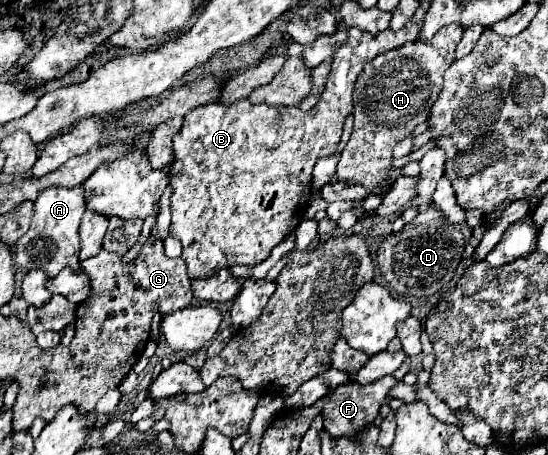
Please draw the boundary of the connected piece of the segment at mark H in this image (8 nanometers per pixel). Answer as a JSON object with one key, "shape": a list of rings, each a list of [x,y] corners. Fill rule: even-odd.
{"shape":[[[457,24],[445,26],[431,42],[405,42],[399,48],[393,48],[385,54],[379,54],[371,62],[365,64],[361,70],[355,92],[353,92],[353,116],[355,116],[355,128],[351,132],[351,138],[341,154],[339,166],[337,166],[337,178],[341,182],[357,182],[369,190],[379,190],[379,184],[389,176],[391,172],[391,150],[397,142],[401,142],[405,136],[409,136],[415,126],[423,124],[429,118],[429,110],[433,102],[437,100],[441,86],[443,86],[443,74],[445,70],[455,62],[455,48],[461,42],[463,28]]]}

